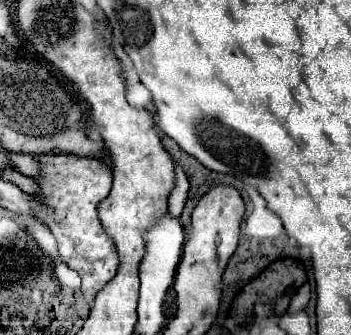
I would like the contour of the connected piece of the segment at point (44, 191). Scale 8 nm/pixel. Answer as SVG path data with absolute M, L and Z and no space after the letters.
M35 154L35 160L39 166L39 178L35 178L39 194L33 198L51 208L51 212L39 212L37 218L55 236L63 262L81 274L83 296L93 304L97 292L115 276L119 266L115 242L97 218L97 204L111 190L111 168L99 158L83 158L75 154Z

